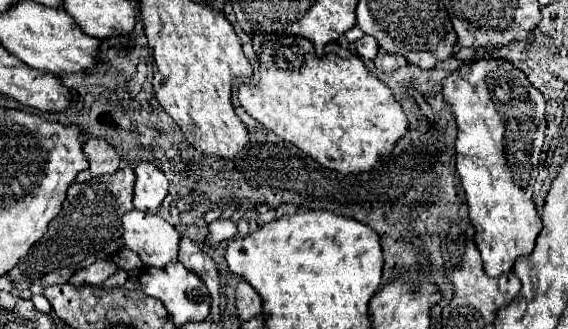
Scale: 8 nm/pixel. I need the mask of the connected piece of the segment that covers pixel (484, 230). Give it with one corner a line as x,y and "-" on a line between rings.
494,59
492,67
488,69
472,69
472,65
462,63
460,69
442,81
442,95
454,113
458,129
456,169
466,191
470,221
476,229
474,241
482,253
486,275
498,277
512,269
516,257
532,253
534,241
542,231
542,219
536,213
532,193
538,177
538,159
546,131
546,101
542,93
528,81
526,73
506,59

